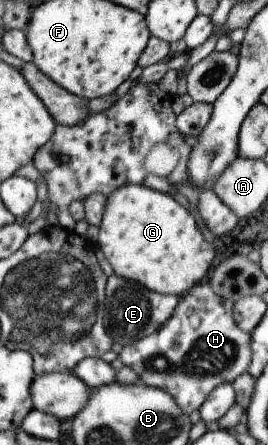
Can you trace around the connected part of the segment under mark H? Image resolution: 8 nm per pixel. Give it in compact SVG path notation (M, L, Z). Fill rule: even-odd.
M204 280L178 298L173 313L169 315L167 321L161 323L155 333L139 338L131 345L121 347L119 353L115 354L115 359L120 360L125 367L133 369L133 373L137 375L137 382L161 389L175 401L175 405L177 405L177 409L181 409L181 413L189 415L199 408L213 387L227 383L232 384L235 377L245 375L245 369L251 361L249 334L237 329L232 317L232 305L233 302L213 293Z

